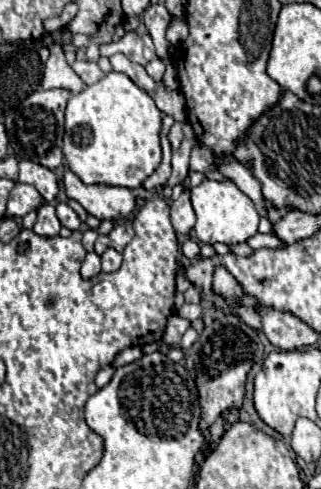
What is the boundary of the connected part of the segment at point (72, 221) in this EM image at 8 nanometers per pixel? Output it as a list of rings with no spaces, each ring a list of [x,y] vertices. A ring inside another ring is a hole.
[[[57,203],[55,209],[57,209],[57,217],[59,217],[59,221],[61,221],[63,227],[67,227],[71,231],[75,231],[75,229],[81,227],[81,221],[79,221],[77,213],[67,203]]]

